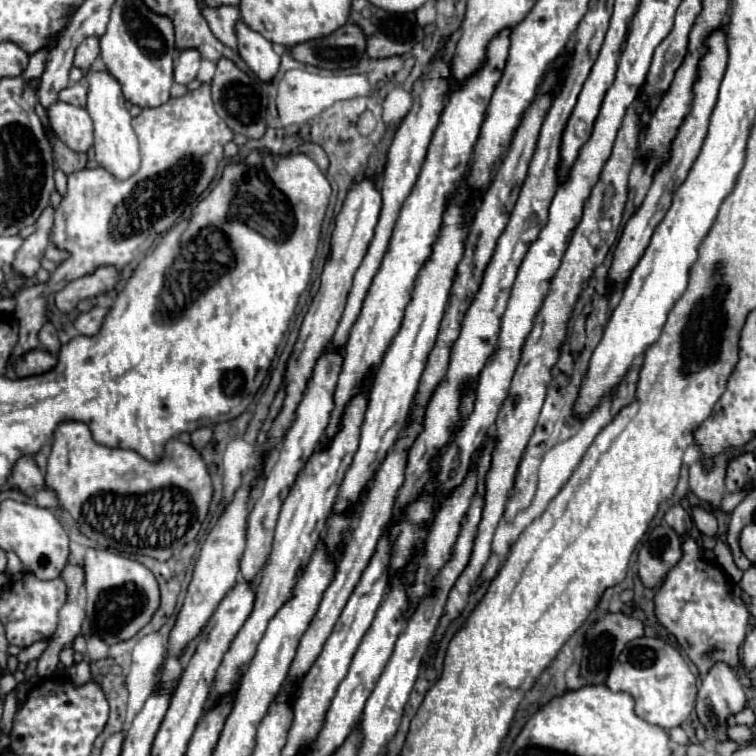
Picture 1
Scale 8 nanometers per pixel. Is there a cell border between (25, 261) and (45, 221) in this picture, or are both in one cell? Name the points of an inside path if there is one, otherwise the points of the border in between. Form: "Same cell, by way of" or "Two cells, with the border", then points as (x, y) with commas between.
Same cell, by way of (36, 243)

